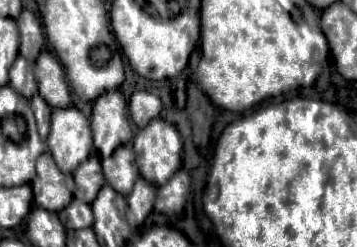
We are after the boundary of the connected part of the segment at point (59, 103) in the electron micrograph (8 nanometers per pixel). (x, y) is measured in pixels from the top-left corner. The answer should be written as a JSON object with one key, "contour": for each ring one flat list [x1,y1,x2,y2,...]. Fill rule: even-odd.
{"contour":[[42,51,36,61,34,75,40,95,50,107,56,109,70,105,70,87,64,79,64,69,56,57,52,57,48,51]]}

